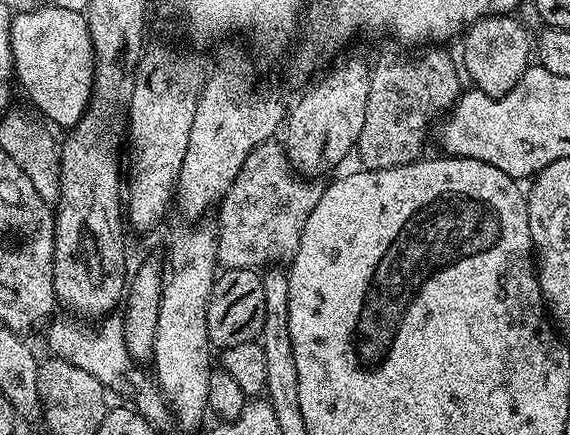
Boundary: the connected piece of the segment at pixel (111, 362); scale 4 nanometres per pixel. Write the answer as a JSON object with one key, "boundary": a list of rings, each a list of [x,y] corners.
{"boundary":[[[111,314],[97,321],[98,328],[89,328],[89,323],[83,322],[78,318],[70,320],[49,321],[46,332],[46,344],[51,348],[53,355],[60,360],[72,362],[72,366],[80,366],[80,370],[88,370],[100,382],[105,384],[107,389],[118,388],[130,376],[130,364],[132,357],[128,346],[124,342],[124,326],[122,316]]]}

